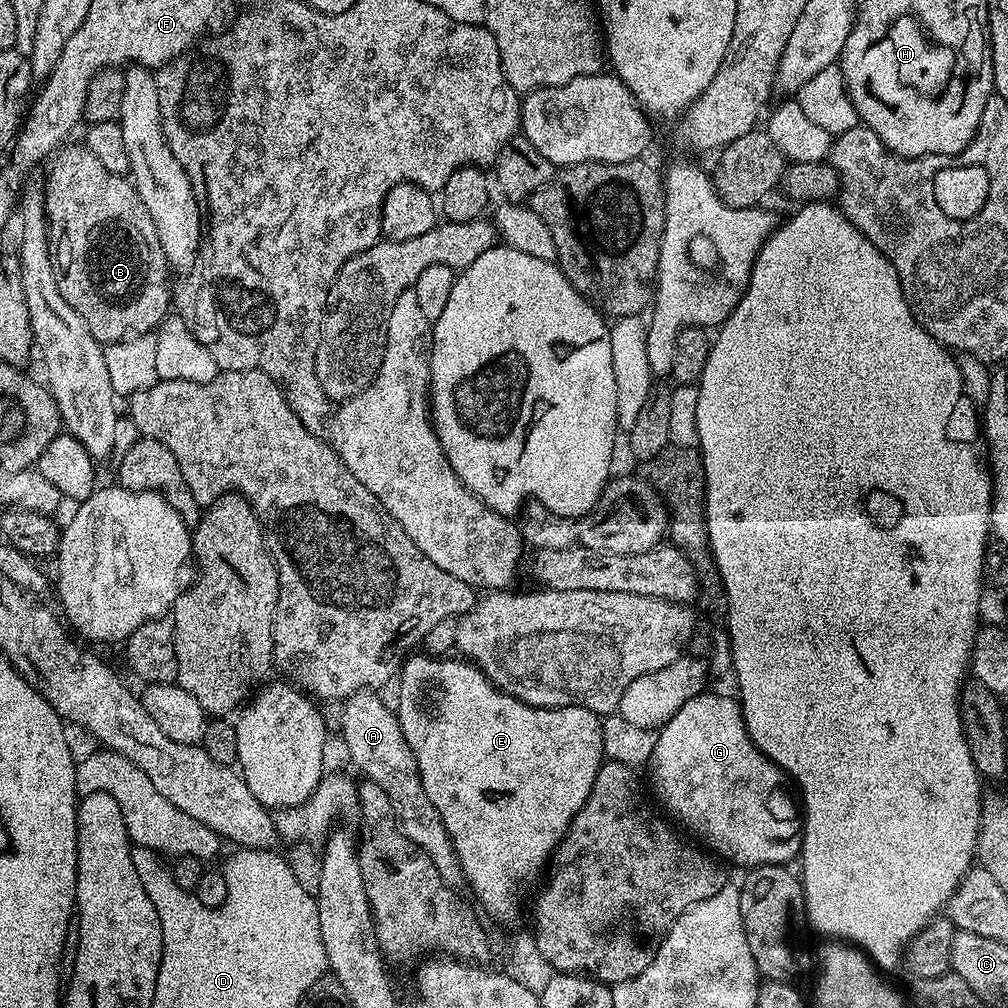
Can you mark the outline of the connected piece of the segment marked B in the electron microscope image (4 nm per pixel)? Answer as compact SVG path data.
M79 146L79 148L68 147L61 147L55 153L54 159L51 161L51 164L53 163L52 169L49 170L48 176L46 175L45 187L45 214L48 216L48 239L51 241L54 278L57 279L58 291L65 298L66 302L81 315L82 321L89 327L90 333L103 346L118 343L120 340L130 339L132 336L151 333L159 328L165 316L169 315L170 301L174 296L170 284L168 288L170 265L168 259L164 256L162 246L158 242L158 234L154 230L154 222L150 218L146 206L142 206L142 198L137 194L136 186L131 179L125 178L118 173L111 173L85 146Z

